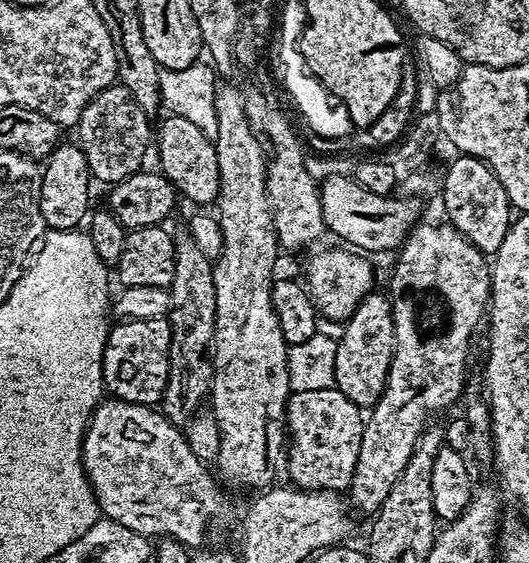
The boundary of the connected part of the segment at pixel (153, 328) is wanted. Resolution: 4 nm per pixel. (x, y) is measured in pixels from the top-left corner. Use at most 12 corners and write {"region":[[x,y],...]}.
{"region":[[170,319],[107,334],[103,383],[155,406],[169,374]]}

